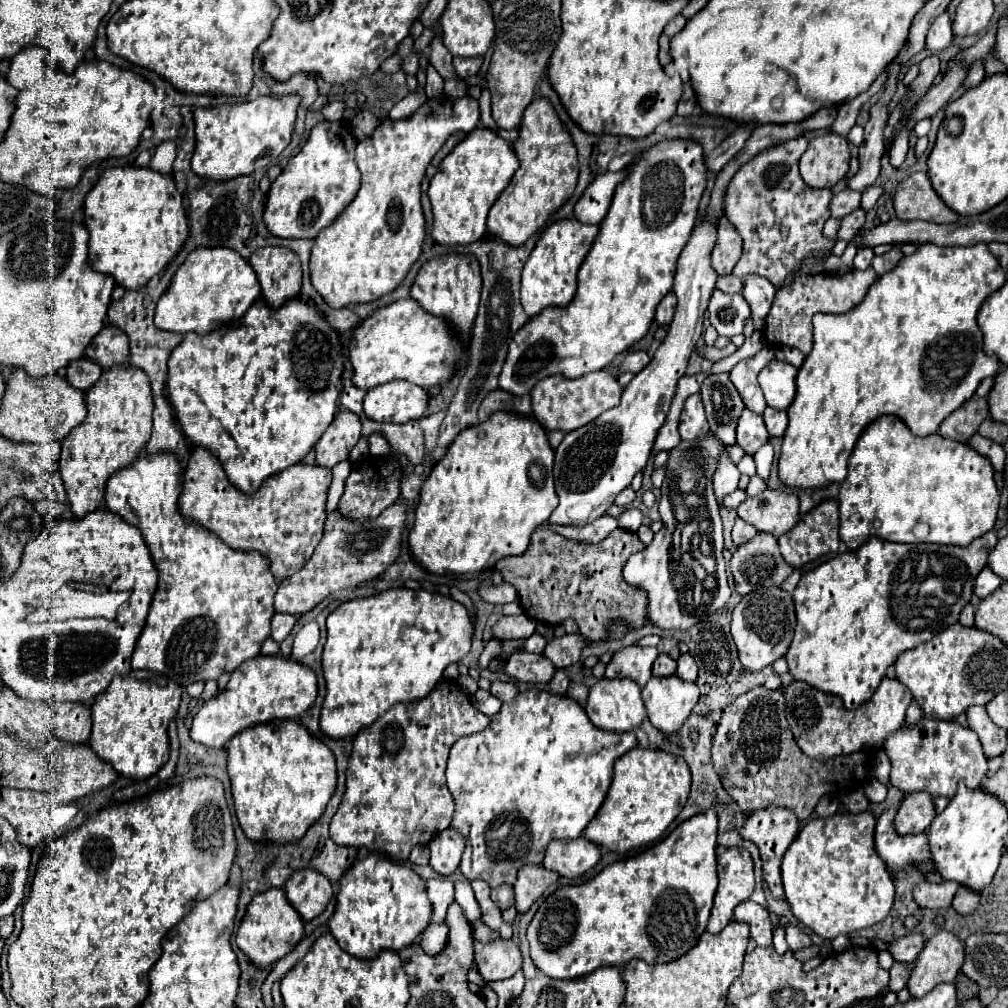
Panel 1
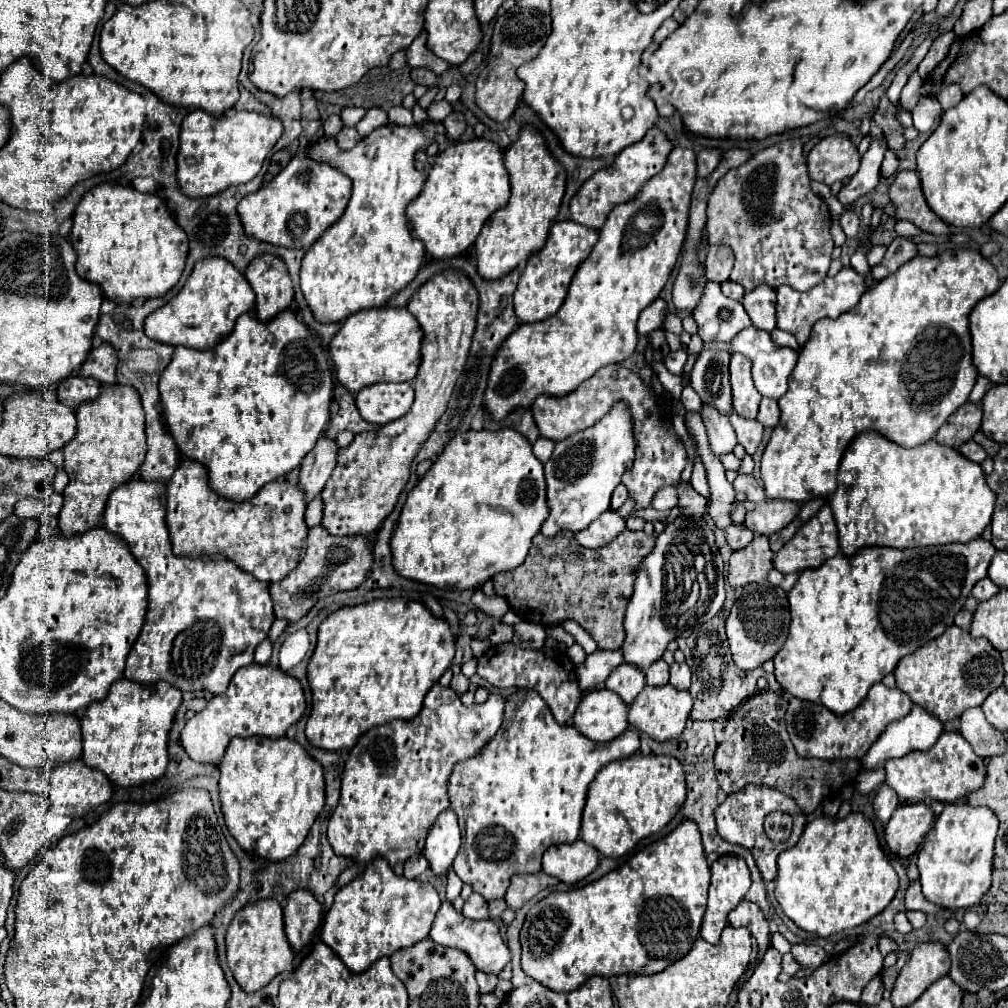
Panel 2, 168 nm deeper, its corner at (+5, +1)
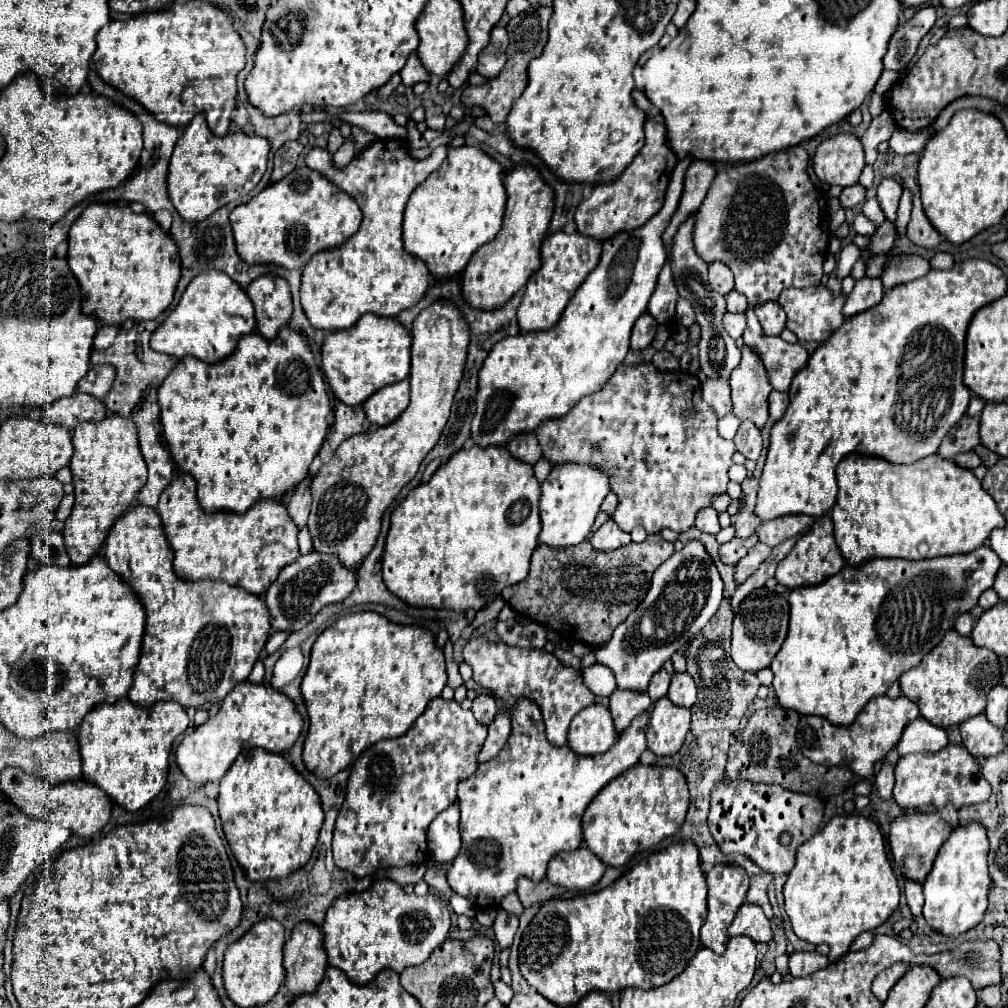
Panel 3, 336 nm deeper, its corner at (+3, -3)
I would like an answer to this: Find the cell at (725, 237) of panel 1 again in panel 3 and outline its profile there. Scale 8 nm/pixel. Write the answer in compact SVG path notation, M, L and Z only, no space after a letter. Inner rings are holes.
M723 262L709 264L709 286L719 294L729 294L733 290L733 272Z

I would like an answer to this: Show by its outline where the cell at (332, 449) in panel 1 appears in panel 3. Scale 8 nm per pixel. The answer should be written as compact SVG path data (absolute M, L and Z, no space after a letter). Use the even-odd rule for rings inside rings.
M305 476L303 482L299 482L293 490L293 496L291 496L291 502L287 504L287 510L289 510L289 516L293 518L293 522L303 528L307 524L307 516L309 516L309 510L311 510L311 476Z

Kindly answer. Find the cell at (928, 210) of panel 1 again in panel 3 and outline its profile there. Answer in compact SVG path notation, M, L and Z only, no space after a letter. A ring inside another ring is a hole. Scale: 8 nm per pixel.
M905 176L905 186L913 192L913 216L907 226L907 236L913 244L919 244L925 248L935 248L941 242L941 234L935 230L935 226L925 216L925 210L921 206L921 198L919 198L919 184L915 178Z

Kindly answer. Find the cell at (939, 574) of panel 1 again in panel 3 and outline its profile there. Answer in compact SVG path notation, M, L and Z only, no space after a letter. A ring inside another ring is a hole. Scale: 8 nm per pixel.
M979 546L977 550L969 552L969 554L957 554L957 556L941 556L941 558L927 558L927 560L905 560L905 558L871 558L859 566L843 566L843 570L831 578L827 578L821 584L815 586L799 586L793 588L789 594L789 604L791 604L791 622L789 622L789 634L787 640L783 642L781 650L777 652L777 656L771 662L771 670L775 674L773 678L773 690L777 694L779 706L797 710L799 714L813 714L813 716L823 716L829 718L829 722L839 724L839 726L847 726L849 722L853 722L857 718L857 714L863 710L863 706L875 698L875 696L883 696L887 692L887 688L909 668L917 666L921 662L921 658L931 652L941 638L945 636L947 630L951 630L955 626L957 616L963 610L969 610L977 604L977 598L981 596L981 592L985 592L987 588L993 586L993 578L997 574L1001 566L999 556L989 548L989 546Z

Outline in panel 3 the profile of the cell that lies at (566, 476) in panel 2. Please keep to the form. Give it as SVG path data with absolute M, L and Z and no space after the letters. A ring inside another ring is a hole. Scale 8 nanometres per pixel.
M563 462L551 468L547 480L541 484L541 490L543 496L539 510L543 530L539 534L539 542L553 548L565 548L581 544L591 534L595 516L599 514L605 496L611 492L611 486L609 474L603 468L593 464Z

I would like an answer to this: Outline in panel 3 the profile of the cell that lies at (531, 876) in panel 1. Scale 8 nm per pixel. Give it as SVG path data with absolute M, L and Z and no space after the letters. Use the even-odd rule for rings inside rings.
M519 878L517 882L517 896L521 900L521 904L525 908L533 906L533 904L541 904L549 898L557 898L561 896L565 890L561 886L553 886L549 880L541 880L541 882L531 882L529 878Z

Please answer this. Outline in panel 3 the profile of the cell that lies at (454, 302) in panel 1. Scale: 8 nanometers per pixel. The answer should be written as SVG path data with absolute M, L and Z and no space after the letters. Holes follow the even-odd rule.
M437 300L419 312L411 336L411 402L407 410L387 426L347 438L335 450L329 464L323 464L315 474L311 484L313 508L307 526L313 536L313 548L317 552L337 554L349 568L357 568L375 546L385 510L395 502L401 488L409 484L423 458L437 444L463 378L471 334L467 320L453 302Z

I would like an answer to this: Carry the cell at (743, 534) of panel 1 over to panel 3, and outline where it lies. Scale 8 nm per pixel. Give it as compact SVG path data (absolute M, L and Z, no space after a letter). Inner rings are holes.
M753 534L753 536L749 536L747 540L741 540L741 538L733 538L733 540L729 540L729 542L725 542L725 544L721 544L721 548L719 548L719 554L721 554L721 560L725 562L725 564L737 564L739 562L739 558L743 558L747 552L749 552L749 548L753 548L757 544L757 536Z

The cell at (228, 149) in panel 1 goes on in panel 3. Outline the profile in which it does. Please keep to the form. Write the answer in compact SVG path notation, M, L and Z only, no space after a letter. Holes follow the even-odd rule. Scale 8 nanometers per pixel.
M205 112L197 114L185 126L169 162L169 198L181 218L203 220L227 202L249 194L267 170L269 150L271 142L261 136L245 132L215 136L205 122Z

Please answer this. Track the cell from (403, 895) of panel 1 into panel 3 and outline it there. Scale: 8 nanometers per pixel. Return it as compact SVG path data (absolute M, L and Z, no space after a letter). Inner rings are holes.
M379 880L365 892L353 892L347 896L341 896L329 906L323 934L325 934L325 950L329 956L329 964L341 968L347 978L355 984L371 982L373 976L377 976L381 970L391 968L395 972L401 972L407 966L421 964L429 958L433 948L437 948L441 942L445 942L449 932L451 920L449 920L449 906L447 900L443 900L437 894L405 894L403 888L395 880Z

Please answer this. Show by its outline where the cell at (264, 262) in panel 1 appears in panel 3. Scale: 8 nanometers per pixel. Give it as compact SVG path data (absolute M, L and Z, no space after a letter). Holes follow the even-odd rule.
M263 274L249 284L247 294L255 306L257 332L263 338L273 340L277 330L281 330L281 326L285 326L293 314L287 280L277 274Z

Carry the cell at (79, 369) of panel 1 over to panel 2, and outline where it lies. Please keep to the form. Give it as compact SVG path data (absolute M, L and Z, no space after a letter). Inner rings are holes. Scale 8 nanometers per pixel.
M71 376L65 378L57 388L57 400L69 406L71 410L79 408L83 402L91 402L99 396L99 382L93 378Z

